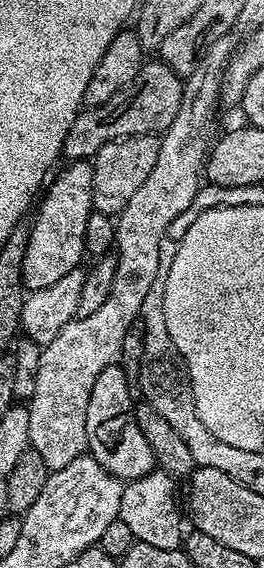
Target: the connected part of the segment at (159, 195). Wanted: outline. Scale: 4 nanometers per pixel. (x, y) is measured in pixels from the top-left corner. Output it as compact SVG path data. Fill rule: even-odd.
M233 35L221 36L212 42L202 53L196 70L191 76L185 77L182 89L182 101L180 102L180 114L176 114L172 126L168 126L166 132L161 133L158 145L160 154L156 154L156 167L144 186L132 194L128 206L119 212L116 217L114 230L114 243L116 245L116 278L112 278L112 294L104 298L104 306L88 318L76 318L52 338L52 342L44 345L40 354L40 370L36 374L36 390L28 401L30 417L28 418L28 434L30 435L30 448L44 458L47 469L53 470L66 466L76 458L80 458L87 451L86 446L86 423L88 422L88 398L92 398L92 386L96 378L100 378L100 370L104 370L109 364L115 363L121 357L124 346L124 334L128 334L128 326L132 326L142 315L144 298L148 298L148 290L160 280L160 242L167 239L170 231L172 218L176 214L184 214L188 206L192 206L192 198L196 198L200 187L200 181L204 176L204 165L208 155L208 149L212 144L210 127L214 124L214 115L220 109L222 98L222 71L226 63L236 51L236 40Z

